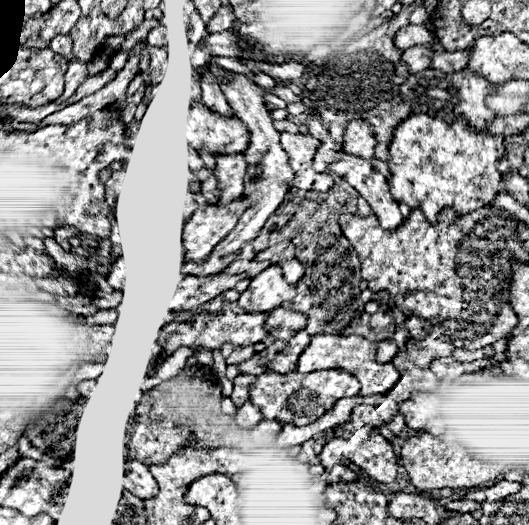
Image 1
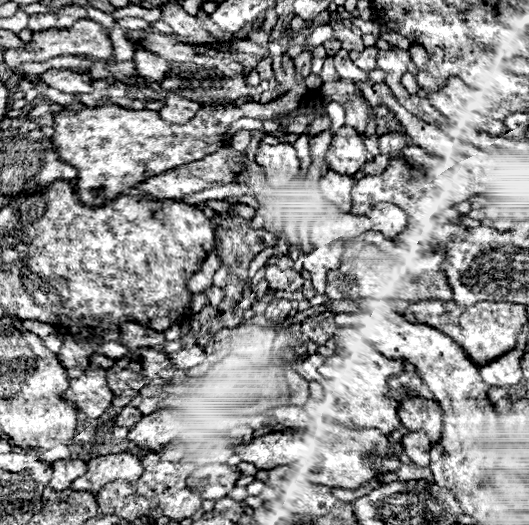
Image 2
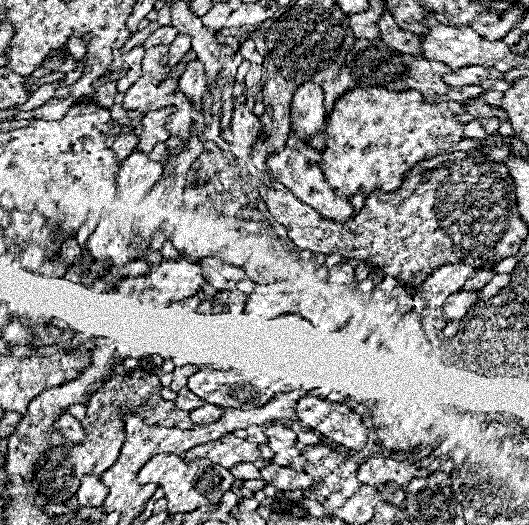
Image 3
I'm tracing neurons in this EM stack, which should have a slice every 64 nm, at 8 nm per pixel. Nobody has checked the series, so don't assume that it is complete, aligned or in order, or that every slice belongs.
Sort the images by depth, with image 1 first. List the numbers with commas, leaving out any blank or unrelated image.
1, 3, 2

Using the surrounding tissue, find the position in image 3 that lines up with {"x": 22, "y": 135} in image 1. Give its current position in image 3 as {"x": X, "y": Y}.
{"x": 8, "y": 132}

